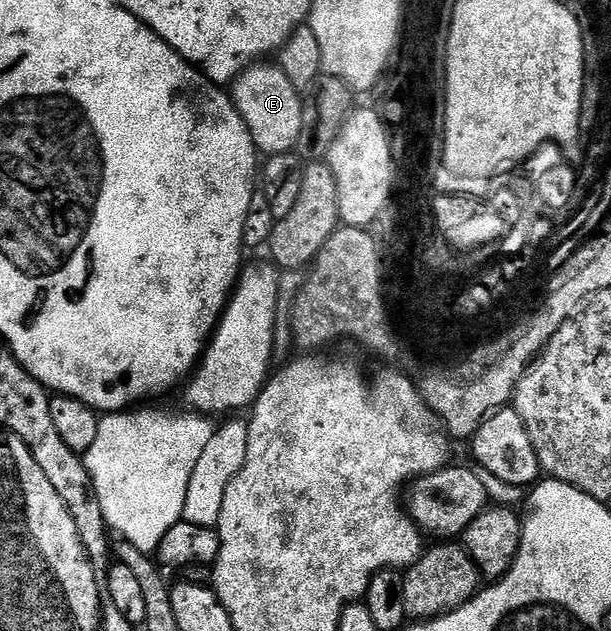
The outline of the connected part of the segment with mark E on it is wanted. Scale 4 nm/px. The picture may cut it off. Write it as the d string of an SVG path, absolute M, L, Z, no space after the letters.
M255 63L251 65L250 68L245 69L244 72L232 82L232 96L234 106L240 111L240 115L252 135L254 145L258 148L259 154L277 155L298 149L298 140L302 138L302 130L304 128L304 117L302 121L303 94L294 86L292 79L288 79L288 75L284 75L284 71L279 69L277 64Z

